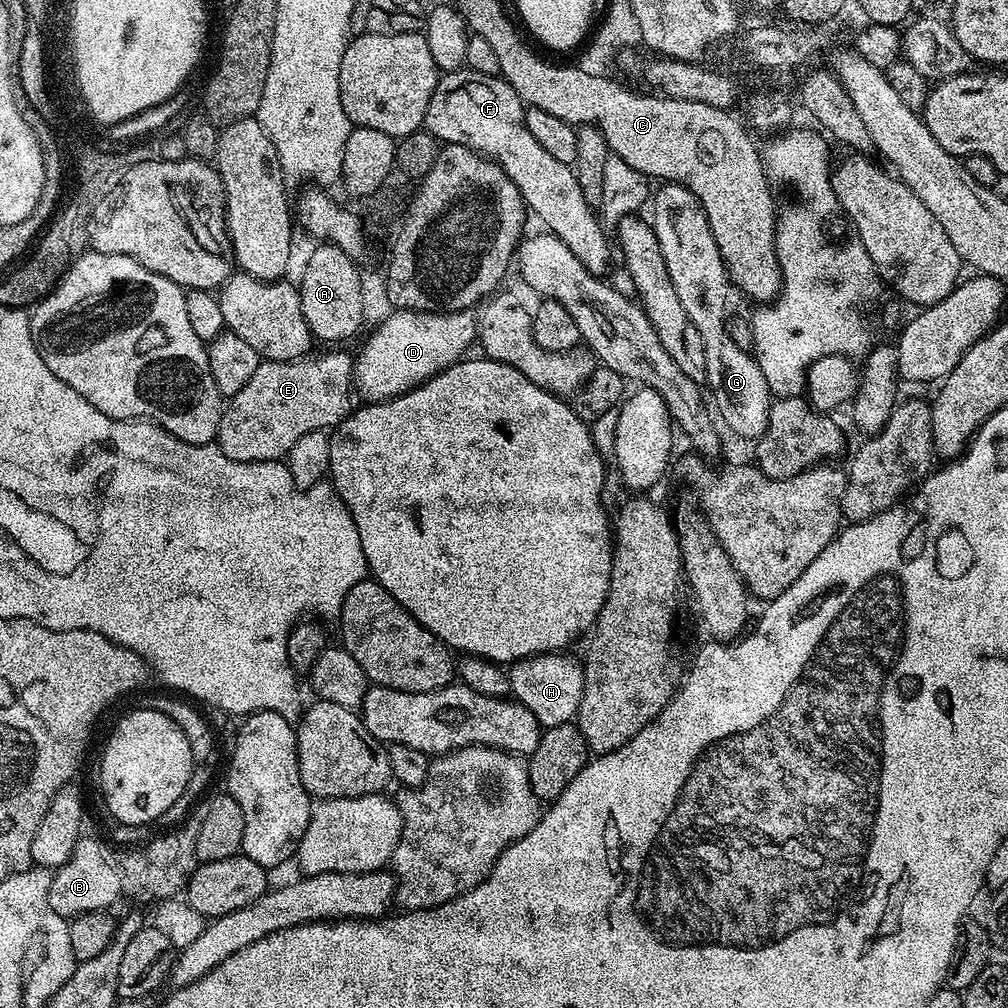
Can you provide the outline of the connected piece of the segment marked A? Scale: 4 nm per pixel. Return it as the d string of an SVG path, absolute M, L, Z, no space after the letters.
M319 243L305 266L298 287L301 310L313 337L338 342L352 337L364 322L364 288L357 261L336 244Z

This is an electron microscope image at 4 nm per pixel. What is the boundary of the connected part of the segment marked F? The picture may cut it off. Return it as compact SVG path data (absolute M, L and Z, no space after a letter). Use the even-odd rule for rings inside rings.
M457 70L443 73L437 79L424 128L444 144L461 144L502 166L514 186L518 186L527 211L531 215L533 212L553 236L562 238L586 270L603 277L612 252L614 256L613 245L612 248L608 245L608 236L592 213L595 212L593 205L586 202L575 171L538 146L538 138L526 126L525 111L520 95L500 76Z

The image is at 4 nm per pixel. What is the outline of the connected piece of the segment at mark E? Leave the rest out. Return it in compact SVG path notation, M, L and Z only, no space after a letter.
M350 351L320 352L317 356L316 354L317 352L311 358L297 360L260 362L250 382L229 399L221 413L216 442L228 458L240 464L283 461L294 446L294 442L302 438L302 434L331 430L354 411L353 353Z

